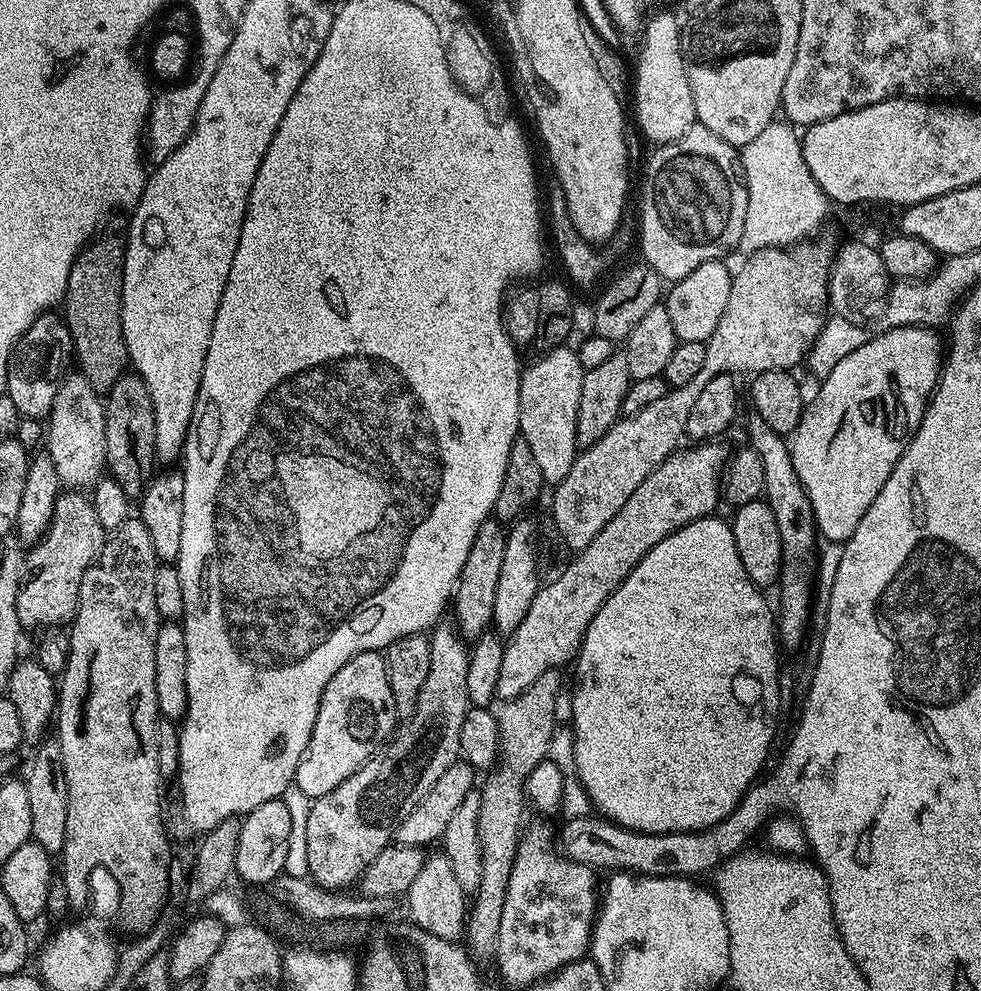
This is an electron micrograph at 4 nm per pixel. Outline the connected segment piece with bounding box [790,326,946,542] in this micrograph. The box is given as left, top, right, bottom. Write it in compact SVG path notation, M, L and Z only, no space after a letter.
M928 326L918 328L888 328L881 336L865 339L854 354L846 354L830 374L819 381L820 389L805 403L804 413L796 431L791 433L790 447L794 470L810 498L817 533L828 540L848 540L862 514L870 510L870 502L878 498L878 490L886 486L886 478L894 470L898 458L914 438L922 422L928 401L940 380L946 355L939 331Z

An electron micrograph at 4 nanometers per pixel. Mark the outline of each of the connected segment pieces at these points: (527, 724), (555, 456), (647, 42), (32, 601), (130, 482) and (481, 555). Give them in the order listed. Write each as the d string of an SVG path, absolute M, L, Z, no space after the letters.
M555 668L546 670L518 698L503 701L496 721L500 731L498 767L487 773L484 789L479 789L478 842L481 844L481 882L474 893L470 911L466 916L466 947L477 961L491 961L496 955L498 926L502 926L502 906L506 902L506 886L510 870L516 861L516 848L520 844L522 823L520 815L526 808L524 783L529 774L549 759L552 735L556 732L556 695L560 692L561 673Z
M552 346L548 356L525 367L520 374L520 431L529 444L538 467L542 469L545 485L555 486L570 474L578 455L578 402L582 399L585 368L579 355L568 346Z
M659 12L651 15L643 25L644 37L640 40L640 57L636 60L634 76L634 124L635 127L640 127L641 134L652 146L669 144L682 138L682 134L686 134L686 130L690 130L692 125L697 123L694 98L690 94L690 82L686 78L684 65L682 24L680 28L674 13Z
M66 490L58 495L43 538L27 553L29 574L16 592L15 610L23 629L40 630L47 626L64 626L71 621L80 603L82 578L92 561L99 556L105 539L104 528L87 495L76 490Z
M125 374L114 382L112 389L106 393L104 400L104 417L106 418L106 454L104 462L109 477L115 479L122 490L130 498L143 496L154 469L152 464L156 460L156 447L154 446L154 410L150 402L150 390L146 390L146 382L135 374Z
M489 518L478 526L478 534L474 534L474 546L466 554L466 566L460 571L460 581L456 583L454 608L456 604L456 620L458 631L465 641L473 642L492 628L494 614L494 598L498 591L498 573L502 571L502 557L506 554L505 525L495 518Z

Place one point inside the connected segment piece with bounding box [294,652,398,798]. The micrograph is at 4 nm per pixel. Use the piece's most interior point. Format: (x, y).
(357, 714)

